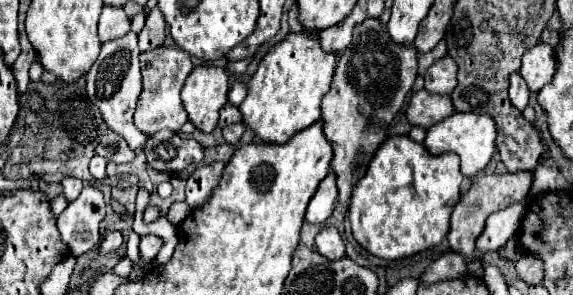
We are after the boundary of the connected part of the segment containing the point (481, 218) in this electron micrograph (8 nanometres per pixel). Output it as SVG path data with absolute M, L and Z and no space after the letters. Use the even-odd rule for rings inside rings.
M517 172L517 174L479 174L473 184L469 186L467 192L461 194L459 202L453 208L451 214L451 232L447 236L449 246L453 252L461 254L465 258L467 264L467 272L473 276L483 276L483 268L479 264L479 258L475 256L475 240L477 236L483 232L485 228L485 220L489 214L499 212L515 202L519 202L521 198L525 198L529 194L531 188L531 172Z

